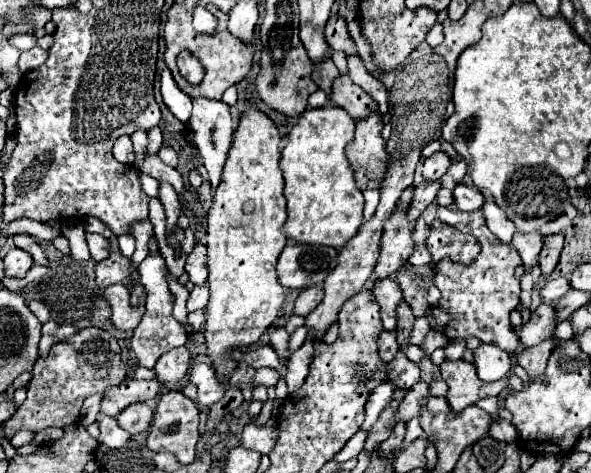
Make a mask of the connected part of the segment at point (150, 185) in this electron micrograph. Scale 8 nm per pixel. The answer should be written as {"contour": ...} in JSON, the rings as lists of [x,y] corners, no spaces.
{"contour":[[[140,172],[140,182],[142,182],[142,190],[144,190],[150,198],[158,198],[158,180],[154,180],[152,176]]]}

